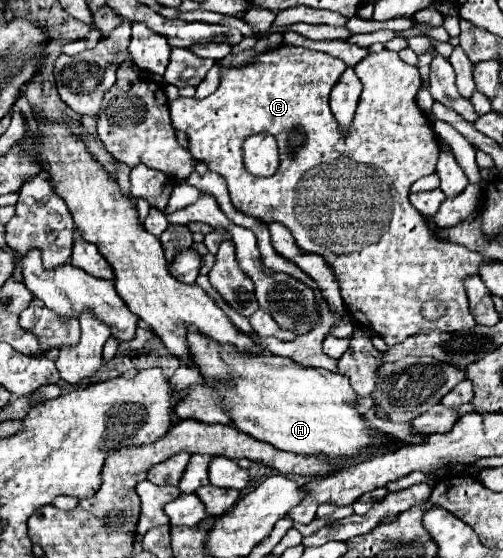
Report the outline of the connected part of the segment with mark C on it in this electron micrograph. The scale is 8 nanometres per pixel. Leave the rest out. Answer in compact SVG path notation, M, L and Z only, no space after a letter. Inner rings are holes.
M279 46L275 50L257 54L249 66L223 68L221 84L211 96L201 100L181 96L175 98L169 104L171 122L175 130L187 134L189 152L193 158L205 162L211 172L217 172L225 178L231 202L239 212L263 220L265 224L281 222L291 230L297 246L303 252L321 254L329 262L339 280L341 296L347 310L351 312L351 318L361 326L375 330L389 346L399 344L421 330L467 330L475 324L475 320L469 312L465 280L479 274L479 268L487 262L487 256L469 250L463 244L441 240L437 236L437 228L431 228L409 202L409 186L421 176L435 172L437 156L441 152L429 118L415 104L415 94L421 88L419 70L405 64L393 50L367 54L359 64L355 64L353 70L363 84L363 92L349 134L343 134L331 114L329 92L345 68L347 64L343 60L325 52L299 46ZM257 132L269 132L279 142L281 166L269 178L257 178L249 174L243 168L241 150L237 150L237 146L241 146L249 134ZM295 132L305 136L299 146L291 144ZM403 192L405 214L401 210ZM427 300L447 304L445 314L437 320L425 320L421 308Z

